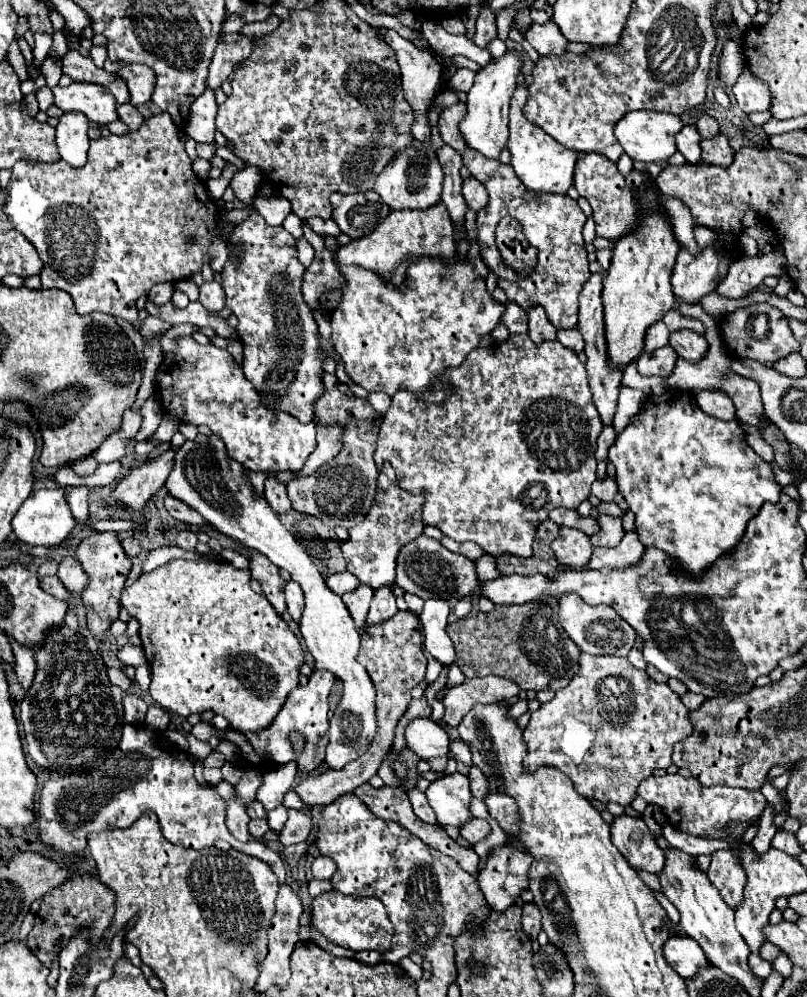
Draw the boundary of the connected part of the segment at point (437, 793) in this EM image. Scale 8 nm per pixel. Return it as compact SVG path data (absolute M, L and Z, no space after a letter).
M452 773L448 777L436 779L430 783L426 795L440 825L458 827L460 823L466 823L466 819L472 817L468 811L472 793L466 775Z

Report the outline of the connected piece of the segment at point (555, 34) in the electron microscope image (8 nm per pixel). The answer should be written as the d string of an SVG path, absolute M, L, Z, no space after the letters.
M552 21L546 25L532 23L524 37L540 55L562 55L562 53L566 53L568 41L562 39L558 27L554 27Z

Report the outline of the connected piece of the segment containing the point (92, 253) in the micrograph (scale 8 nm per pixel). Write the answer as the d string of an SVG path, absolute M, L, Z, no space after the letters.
M160 113L154 115L150 119L146 119L140 129L136 131L128 131L124 135L110 135L110 137L100 137L90 141L90 149L88 149L88 163L80 169L74 169L72 165L68 165L66 161L56 161L56 163L28 163L28 161L20 161L14 165L12 169L12 177L8 183L8 199L4 205L4 211L8 215L8 219L12 221L14 229L20 231L38 251L38 257L42 259L44 267L40 271L40 279L42 279L42 287L44 289L60 289L66 291L72 299L74 299L74 307L80 315L92 313L92 311L102 311L108 313L112 317L120 317L126 321L136 321L138 311L136 311L136 299L142 295L148 295L148 291L162 281L180 281L184 277L192 277L194 273L198 273L202 269L204 261L210 261L208 251L212 245L214 235L218 233L220 227L220 217L216 209L208 209L206 205L212 205L212 199L204 187L204 183L194 175L192 171L192 161L188 159L186 151L184 151L184 143L182 139L178 139L178 127L174 127L174 121L170 119L170 115Z

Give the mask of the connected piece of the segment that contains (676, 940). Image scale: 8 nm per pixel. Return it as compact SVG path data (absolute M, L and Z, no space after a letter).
M672 935L664 945L664 957L684 979L690 979L698 969L710 965L700 945L686 935Z

